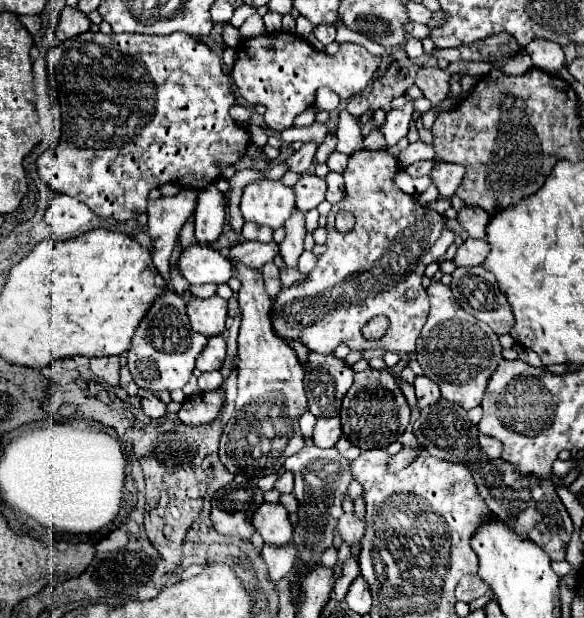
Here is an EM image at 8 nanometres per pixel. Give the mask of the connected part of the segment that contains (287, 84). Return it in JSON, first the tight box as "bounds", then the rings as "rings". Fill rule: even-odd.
{"bounds":[231,30,381,132],"rings":[[[279,30],[241,40],[237,46],[237,60],[231,68],[231,78],[237,86],[237,94],[247,104],[263,104],[267,108],[265,124],[275,132],[283,132],[293,124],[293,118],[299,112],[313,106],[315,94],[321,86],[327,86],[343,100],[363,92],[375,78],[379,62],[381,58],[371,56],[359,44],[343,42],[335,54],[327,54],[315,50],[299,34]]]}

